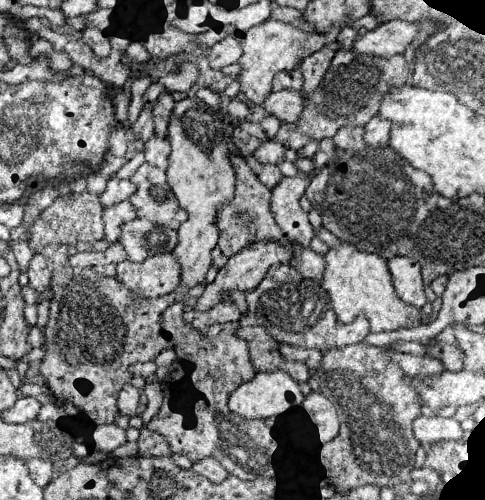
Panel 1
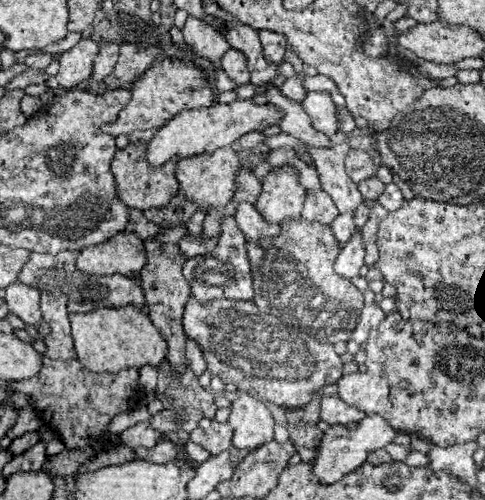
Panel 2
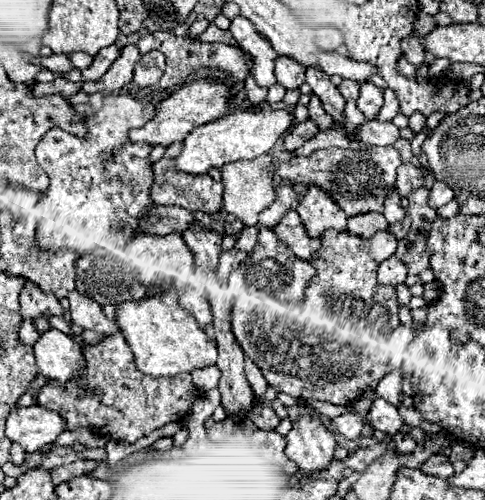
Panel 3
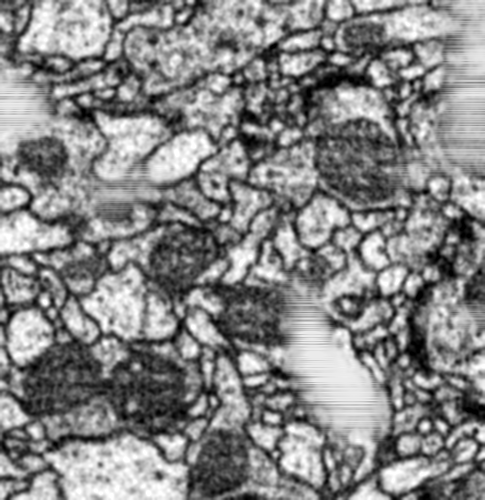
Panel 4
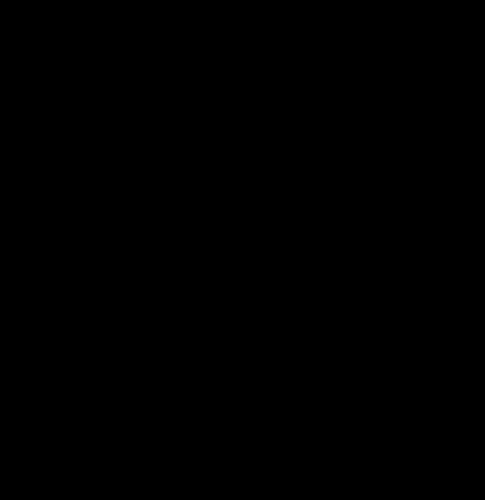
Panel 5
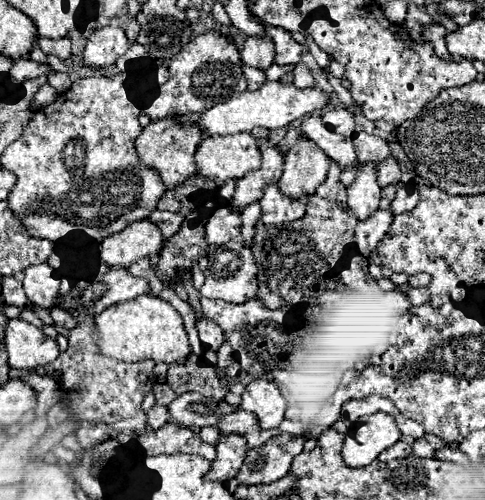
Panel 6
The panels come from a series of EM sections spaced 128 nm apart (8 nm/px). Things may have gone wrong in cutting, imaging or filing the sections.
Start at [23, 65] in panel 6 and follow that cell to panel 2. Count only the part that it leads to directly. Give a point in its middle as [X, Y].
[31, 76]

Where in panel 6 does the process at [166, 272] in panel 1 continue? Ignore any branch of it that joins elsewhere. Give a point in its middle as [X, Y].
[306, 166]

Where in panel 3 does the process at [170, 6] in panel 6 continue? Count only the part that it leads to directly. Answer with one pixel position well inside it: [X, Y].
[169, 0]

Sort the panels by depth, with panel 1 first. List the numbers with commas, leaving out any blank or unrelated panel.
1, 4, 3, 2, 6

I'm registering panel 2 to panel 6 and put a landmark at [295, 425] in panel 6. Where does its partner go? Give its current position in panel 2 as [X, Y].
[283, 432]

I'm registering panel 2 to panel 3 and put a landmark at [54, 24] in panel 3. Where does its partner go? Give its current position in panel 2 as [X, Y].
[5, 27]

